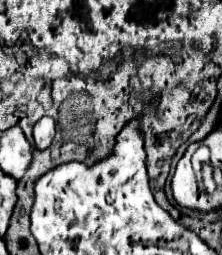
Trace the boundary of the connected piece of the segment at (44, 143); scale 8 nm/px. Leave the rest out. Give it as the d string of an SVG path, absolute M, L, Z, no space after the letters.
M42 117L36 125L34 125L34 141L38 151L44 151L50 147L52 139L54 139L54 119L52 117Z

